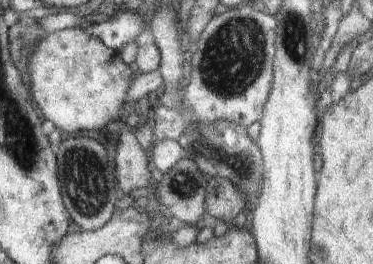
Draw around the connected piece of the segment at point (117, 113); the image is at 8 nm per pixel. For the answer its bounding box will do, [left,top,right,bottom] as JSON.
[27,28,134,133]

